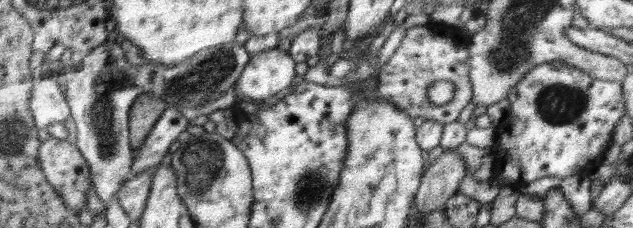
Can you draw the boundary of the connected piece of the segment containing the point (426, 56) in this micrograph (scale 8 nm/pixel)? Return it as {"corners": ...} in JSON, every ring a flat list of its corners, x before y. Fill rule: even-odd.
{"corners":[[433,22,407,30,395,54,378,72,376,91,378,100,395,104,412,119,421,116,425,120,437,120,444,125,457,121,463,108,473,98,468,56,471,40,472,36,463,29],[437,80,449,80,455,83,453,98,441,106,433,104,427,94,429,85]]}

